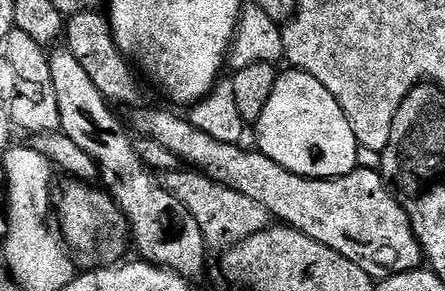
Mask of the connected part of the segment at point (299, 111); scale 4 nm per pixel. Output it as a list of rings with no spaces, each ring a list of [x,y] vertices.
[[[288,69],[288,72],[277,74],[276,85],[278,99],[292,103],[292,139],[268,139],[264,131],[256,135],[258,149],[270,161],[278,161],[290,173],[305,175],[311,179],[337,179],[346,173],[355,171],[356,148],[354,129],[342,113],[342,105],[330,97],[330,89],[322,81],[314,81],[310,73],[299,69]]]

